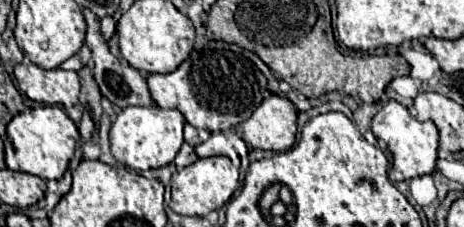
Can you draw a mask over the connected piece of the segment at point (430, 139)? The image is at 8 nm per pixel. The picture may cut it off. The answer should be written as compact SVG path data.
M389 100L373 118L371 122L373 134L383 140L393 154L393 164L389 170L389 178L393 182L411 180L423 174L433 174L437 168L437 146L439 146L439 132L437 126L429 122L419 122L409 114L409 110L399 104L397 100Z

